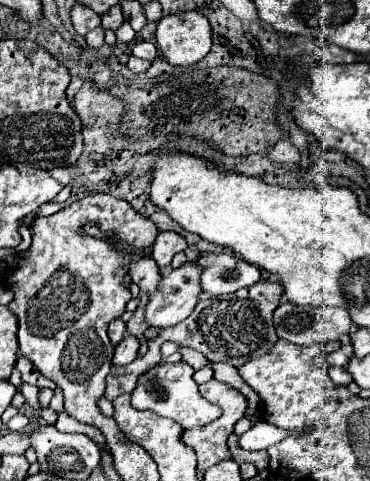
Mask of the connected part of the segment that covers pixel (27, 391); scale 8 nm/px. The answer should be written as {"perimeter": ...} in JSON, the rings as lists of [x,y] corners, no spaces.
{"perimeter":[[[23,383],[19,390],[22,395],[26,398],[26,402],[33,407],[34,409],[40,408],[38,392],[39,388],[36,386],[28,385],[27,383]]]}

